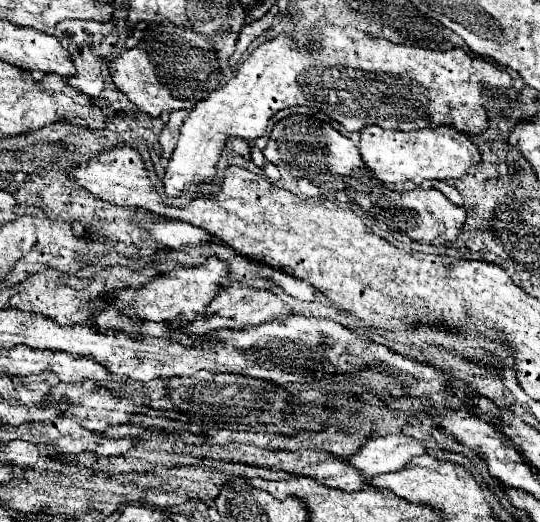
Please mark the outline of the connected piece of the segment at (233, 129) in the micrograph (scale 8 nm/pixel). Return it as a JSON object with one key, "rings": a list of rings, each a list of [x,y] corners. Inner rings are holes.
{"rings":[[[323,20],[315,24],[311,36],[321,40],[321,50],[307,52],[297,48],[295,38],[289,34],[263,42],[243,60],[225,86],[195,104],[181,126],[181,136],[165,168],[163,186],[167,196],[179,196],[195,182],[213,180],[215,164],[229,136],[239,136],[247,142],[255,140],[263,136],[269,118],[289,106],[317,108],[341,122],[349,132],[359,132],[371,124],[405,132],[447,124],[475,136],[487,130],[485,94],[491,88],[505,90],[513,86],[513,78],[505,70],[487,60],[471,58],[461,48],[439,52],[399,46]]]}

